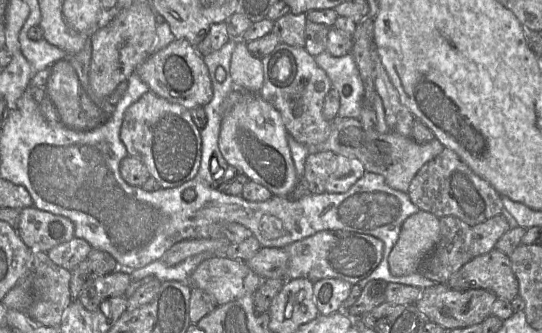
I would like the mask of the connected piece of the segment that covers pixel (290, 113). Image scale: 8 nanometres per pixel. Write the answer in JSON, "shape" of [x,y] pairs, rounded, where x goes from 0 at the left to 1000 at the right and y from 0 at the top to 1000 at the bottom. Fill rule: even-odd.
{"shape":[[[517,126],[500,159],[480,174],[485,192],[487,249],[478,282],[489,303],[496,306],[517,336],[531,402],[548,426],[568,441],[579,441],[581,435],[596,426],[605,408],[611,375],[611,366],[601,360],[596,348],[598,297],[607,270],[613,264],[611,243],[601,216],[587,198],[579,171],[572,165],[561,141],[537,138],[524,126]],[[528,153],[533,153],[544,174],[544,225],[539,246],[535,246],[535,240],[524,249],[511,246],[507,240],[507,198],[511,186],[518,189],[520,204],[528,192],[531,162],[522,159]]]}

